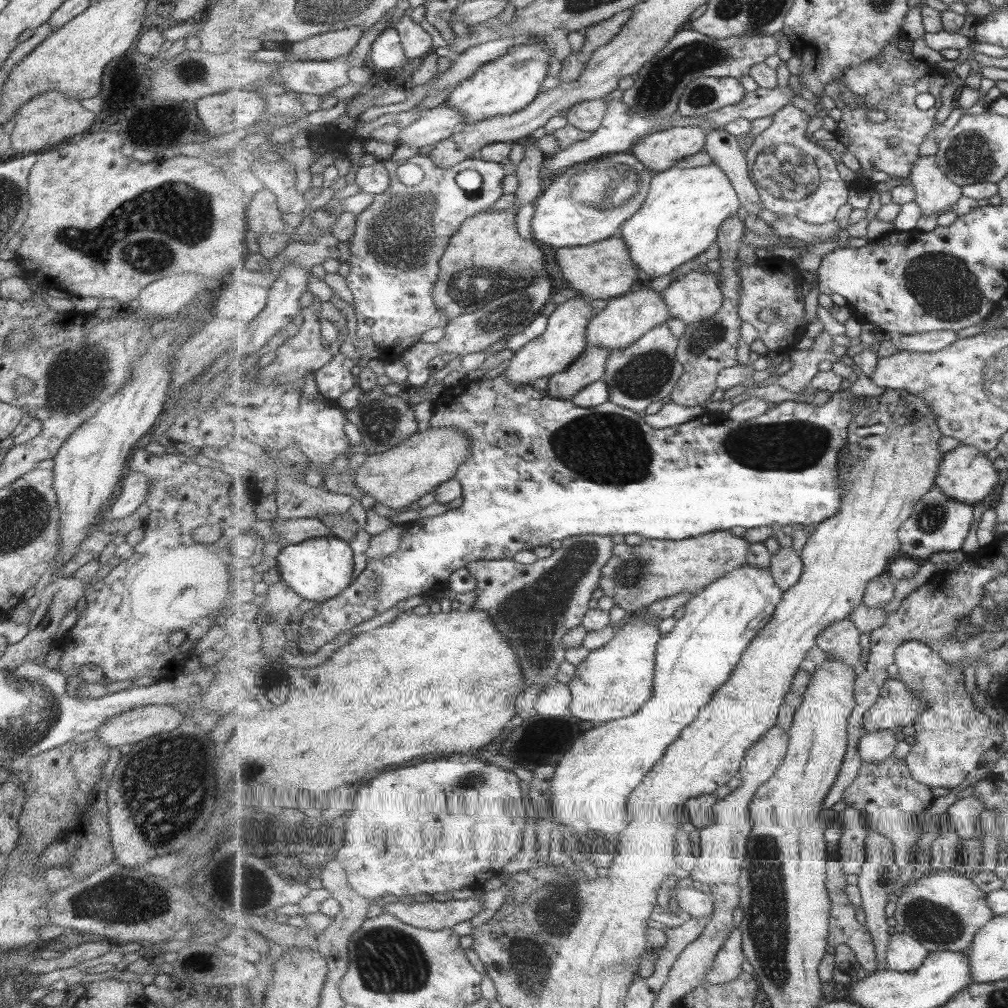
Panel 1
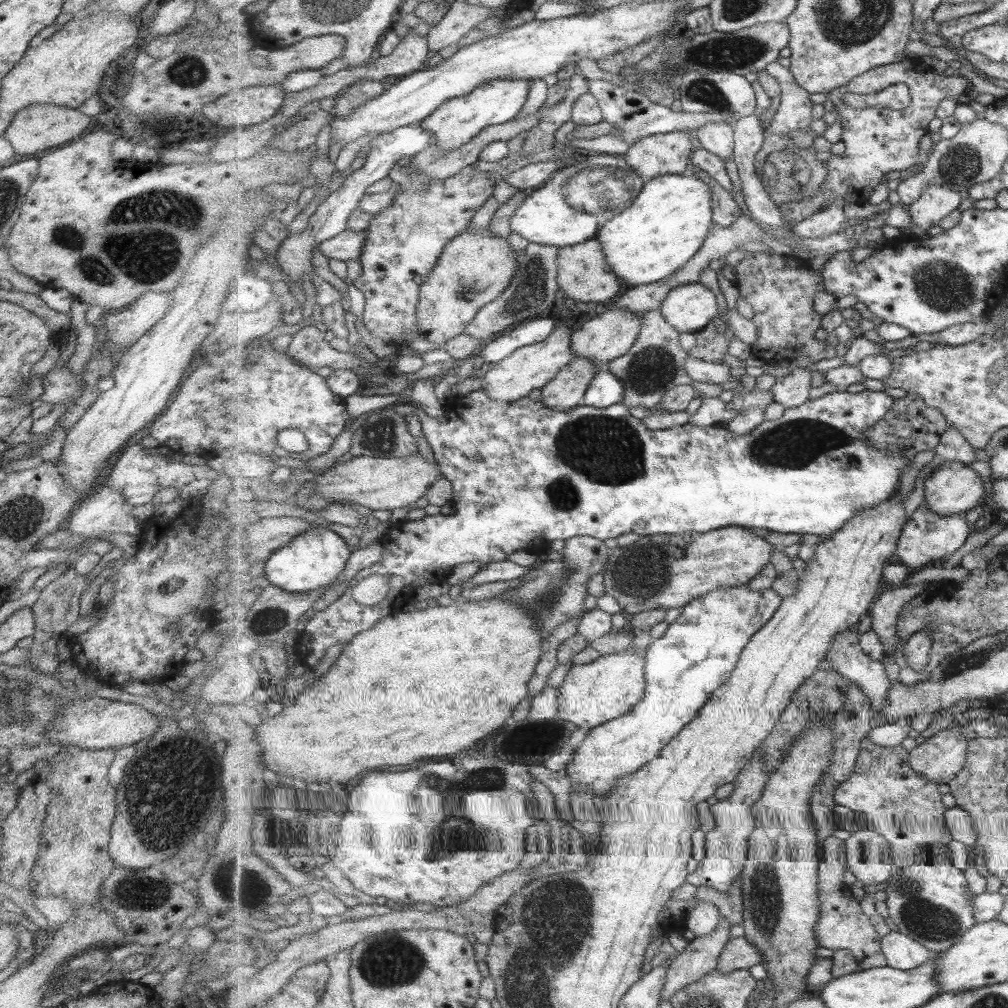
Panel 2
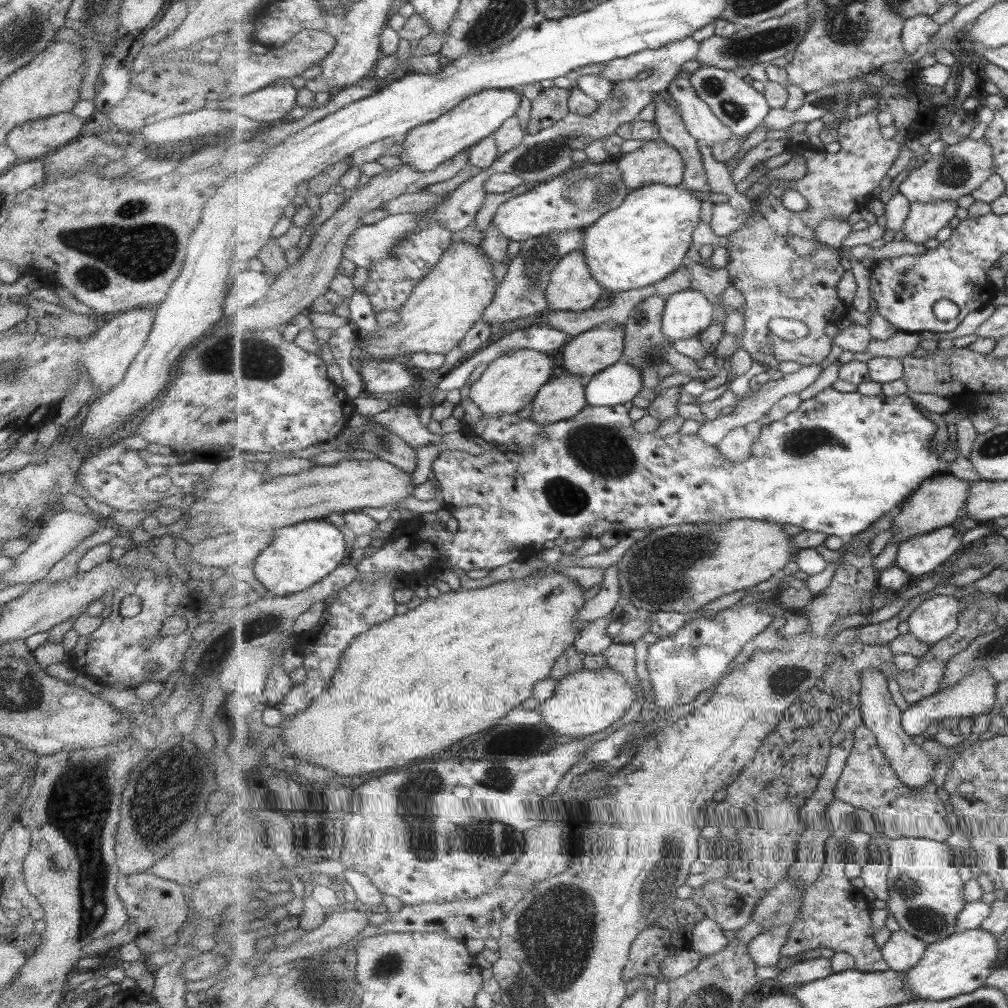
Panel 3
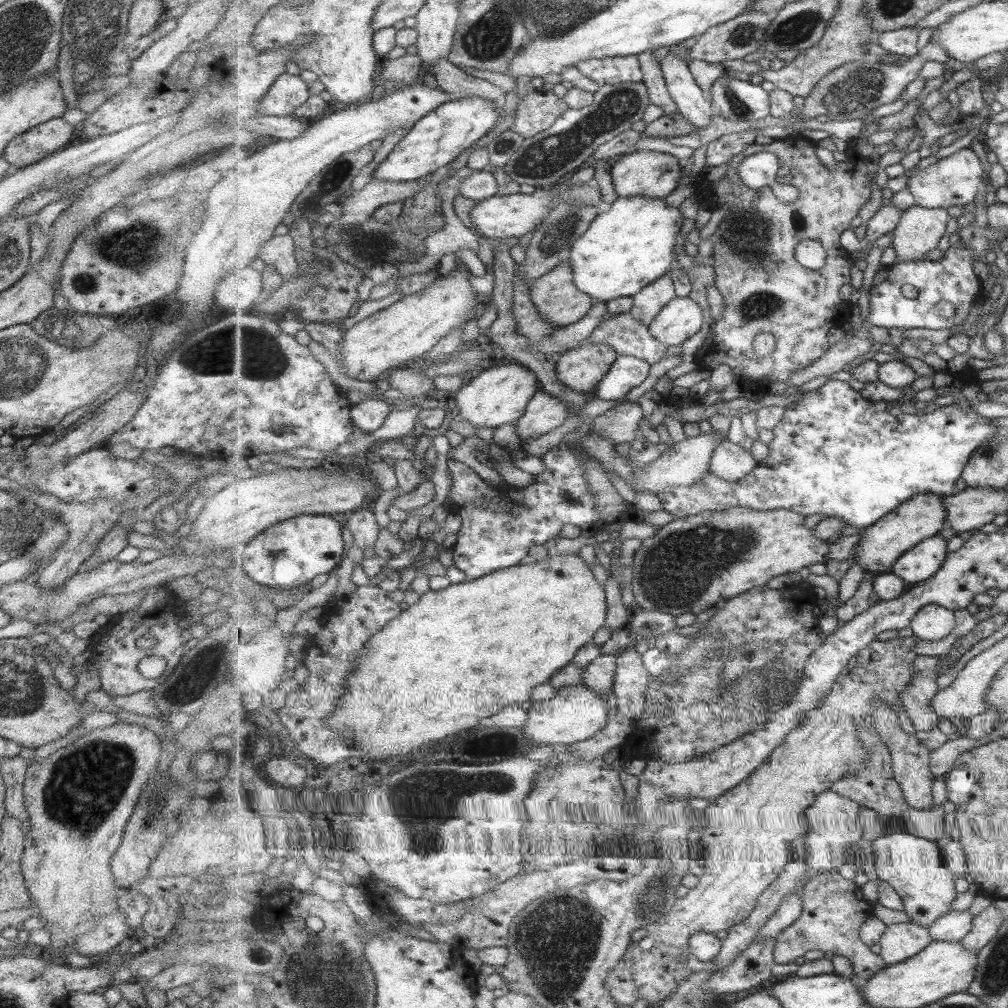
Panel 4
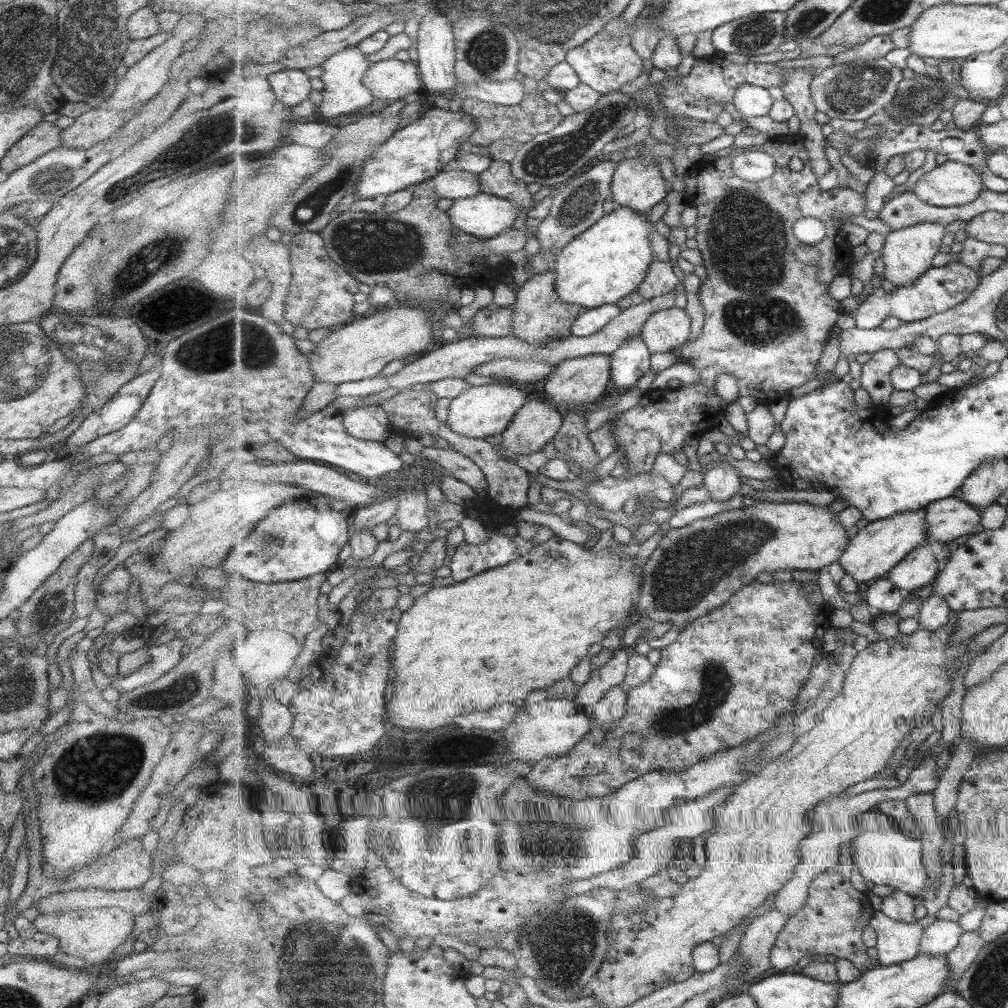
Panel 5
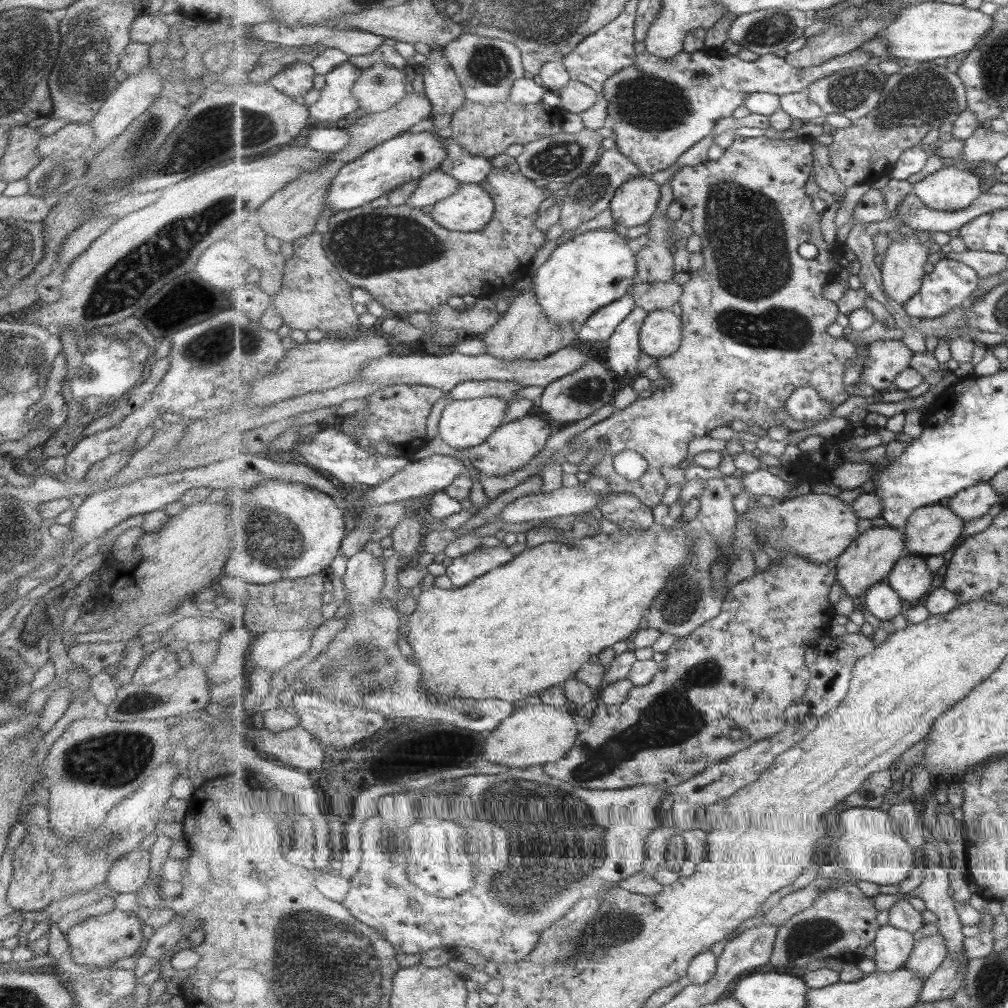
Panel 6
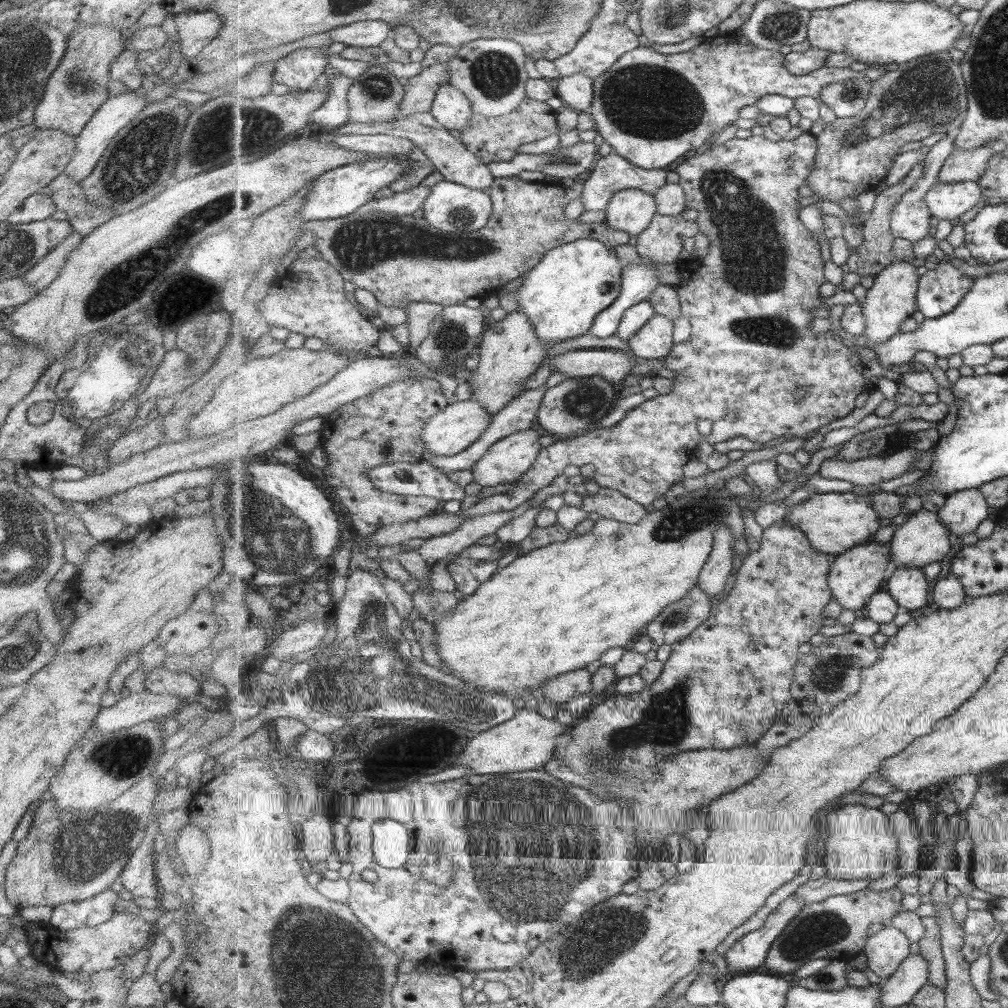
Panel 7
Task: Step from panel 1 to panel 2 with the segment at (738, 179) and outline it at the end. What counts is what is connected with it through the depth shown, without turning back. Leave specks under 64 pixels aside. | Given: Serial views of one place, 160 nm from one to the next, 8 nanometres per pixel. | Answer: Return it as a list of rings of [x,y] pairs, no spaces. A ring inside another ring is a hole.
[[[729,121],[708,122],[703,128],[698,128],[695,134],[705,150],[716,154],[724,162],[734,158],[736,140]]]

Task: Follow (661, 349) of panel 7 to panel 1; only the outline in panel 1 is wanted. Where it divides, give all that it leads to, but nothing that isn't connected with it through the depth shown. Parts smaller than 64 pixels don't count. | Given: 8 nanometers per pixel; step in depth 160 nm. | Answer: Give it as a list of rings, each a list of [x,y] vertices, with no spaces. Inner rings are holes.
[[[700,270],[672,281],[661,294],[672,318],[682,318],[686,323],[714,317],[724,306],[724,292],[717,274]]]

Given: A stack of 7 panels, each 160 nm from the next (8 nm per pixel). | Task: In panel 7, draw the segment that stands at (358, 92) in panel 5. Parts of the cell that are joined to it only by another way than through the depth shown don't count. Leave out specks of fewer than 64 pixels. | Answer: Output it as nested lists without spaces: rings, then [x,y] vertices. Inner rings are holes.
[[[344,74],[329,77],[330,93],[328,99],[319,110],[312,114],[312,120],[331,126],[335,130],[350,122],[352,108],[348,99],[349,87],[354,83],[354,78]]]

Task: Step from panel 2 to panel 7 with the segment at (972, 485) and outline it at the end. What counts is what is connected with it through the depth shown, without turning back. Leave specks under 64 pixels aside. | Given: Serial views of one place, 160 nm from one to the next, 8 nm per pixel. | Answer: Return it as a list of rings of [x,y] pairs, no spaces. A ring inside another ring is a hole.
[[[877,539],[855,545],[851,550],[837,556],[828,577],[834,597],[844,609],[852,611],[866,607],[869,599],[879,592],[881,584],[887,578],[887,566],[891,564],[892,548],[890,544],[879,542]]]

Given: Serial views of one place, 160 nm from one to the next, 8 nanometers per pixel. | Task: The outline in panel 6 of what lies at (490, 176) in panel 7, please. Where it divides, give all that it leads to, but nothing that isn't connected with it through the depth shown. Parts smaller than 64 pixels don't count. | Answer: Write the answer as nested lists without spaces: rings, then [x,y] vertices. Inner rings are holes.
[[[448,133],[444,134],[442,139],[448,148],[448,157],[442,162],[441,169],[448,175],[454,176],[462,183],[480,184],[492,172],[493,166],[488,158],[465,151]]]

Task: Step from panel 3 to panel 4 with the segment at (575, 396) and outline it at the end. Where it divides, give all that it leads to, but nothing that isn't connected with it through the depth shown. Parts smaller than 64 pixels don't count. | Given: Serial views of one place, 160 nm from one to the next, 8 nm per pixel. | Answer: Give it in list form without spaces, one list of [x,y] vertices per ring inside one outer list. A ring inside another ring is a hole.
[[[537,391],[526,413],[519,419],[517,434],[521,440],[539,438],[559,428],[570,417],[566,402],[545,391]]]

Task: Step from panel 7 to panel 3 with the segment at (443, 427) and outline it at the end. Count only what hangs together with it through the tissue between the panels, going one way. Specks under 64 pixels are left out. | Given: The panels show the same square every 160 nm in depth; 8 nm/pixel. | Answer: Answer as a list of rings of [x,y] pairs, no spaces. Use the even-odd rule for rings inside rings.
[[[531,349],[511,351],[489,364],[479,380],[470,386],[469,397],[485,415],[515,414],[525,404],[534,402],[540,390],[552,380],[556,366],[560,366],[559,353]]]

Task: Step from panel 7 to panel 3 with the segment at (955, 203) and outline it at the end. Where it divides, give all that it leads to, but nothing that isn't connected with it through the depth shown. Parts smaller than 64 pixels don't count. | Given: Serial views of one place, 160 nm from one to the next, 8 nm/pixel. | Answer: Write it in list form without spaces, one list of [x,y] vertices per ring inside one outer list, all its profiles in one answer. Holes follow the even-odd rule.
[[[985,135],[977,140],[966,137],[958,143],[947,146],[943,154],[932,156],[922,166],[911,170],[900,184],[899,192],[912,203],[959,200],[965,194],[971,195],[982,182],[987,181],[994,174],[995,162],[993,145]]]

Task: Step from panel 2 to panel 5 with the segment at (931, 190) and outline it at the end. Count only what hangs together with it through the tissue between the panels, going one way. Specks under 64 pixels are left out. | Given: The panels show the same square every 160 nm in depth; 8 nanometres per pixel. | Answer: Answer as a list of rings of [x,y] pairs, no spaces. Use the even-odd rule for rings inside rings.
[[[923,222],[915,224],[905,230],[891,231],[886,237],[886,243],[882,249],[882,261],[884,262],[884,278],[894,287],[911,286],[917,278],[921,278],[927,270],[933,268],[933,260],[939,254],[939,248],[943,245],[943,238],[947,234],[944,224]]]

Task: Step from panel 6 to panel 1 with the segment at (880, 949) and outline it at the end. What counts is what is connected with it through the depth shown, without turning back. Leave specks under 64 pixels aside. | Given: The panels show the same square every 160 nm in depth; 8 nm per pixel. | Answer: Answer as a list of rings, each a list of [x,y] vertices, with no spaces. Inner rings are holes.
[[[895,932],[889,943],[888,965],[891,970],[913,972],[924,965],[929,953],[919,939],[905,932]]]

